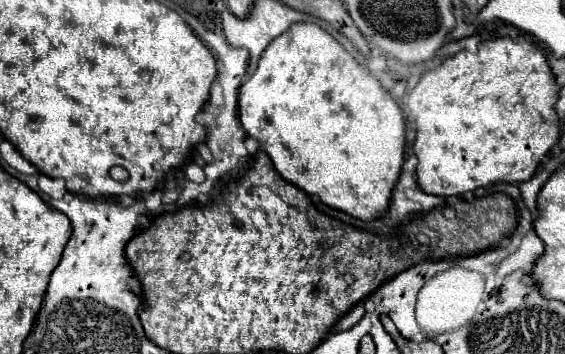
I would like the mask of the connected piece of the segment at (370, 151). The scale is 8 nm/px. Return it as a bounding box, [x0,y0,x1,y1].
[238,23,406,221]

